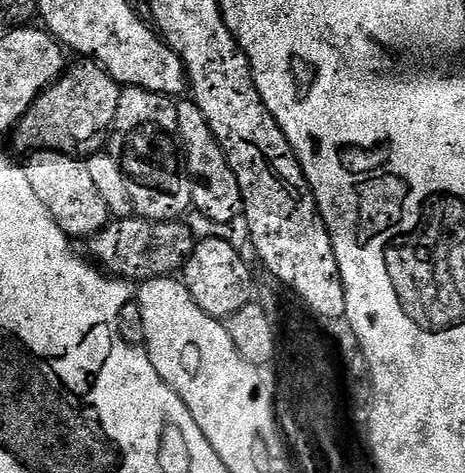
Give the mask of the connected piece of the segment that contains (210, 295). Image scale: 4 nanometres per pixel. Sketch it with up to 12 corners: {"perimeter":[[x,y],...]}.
{"perimeter":[[212,237],[182,280],[200,309],[227,319],[253,302],[241,253]]}

